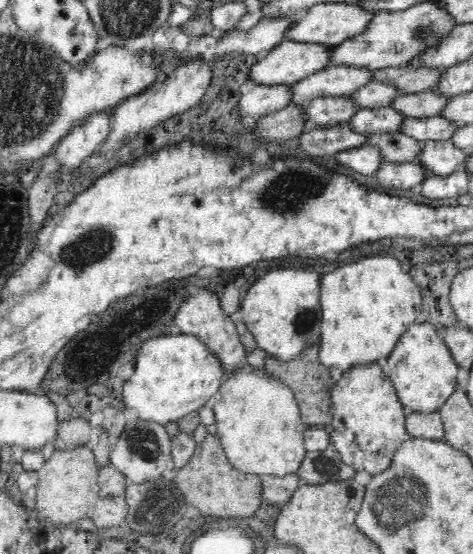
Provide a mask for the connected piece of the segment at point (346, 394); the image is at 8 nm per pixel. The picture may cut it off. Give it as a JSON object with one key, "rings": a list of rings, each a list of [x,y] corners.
{"rings":[[[377,362],[351,366],[342,372],[341,378],[334,383],[331,390],[333,417],[330,432],[330,446],[340,455],[340,460],[352,467],[357,476],[370,477],[381,473],[392,459],[395,448],[403,443],[410,435],[407,433],[404,406],[399,400],[393,382],[381,370]]]}

